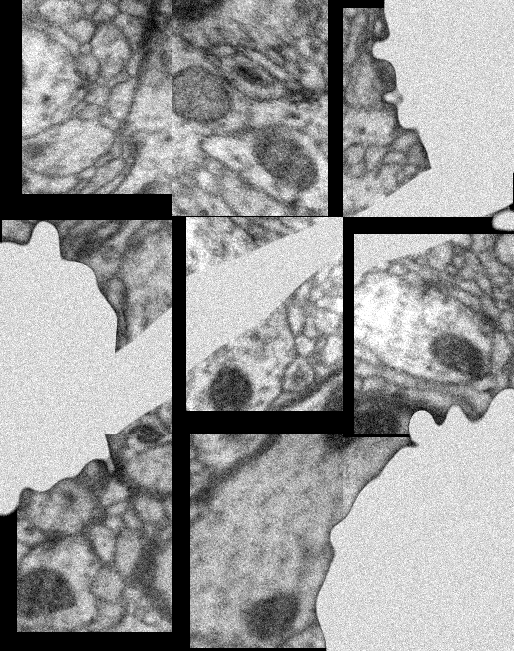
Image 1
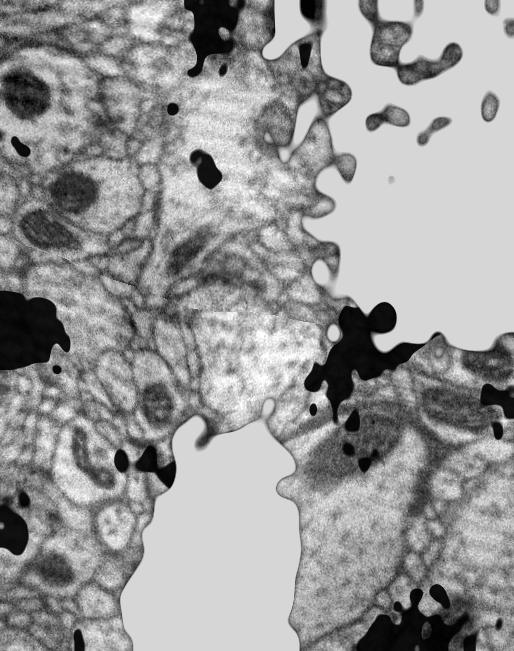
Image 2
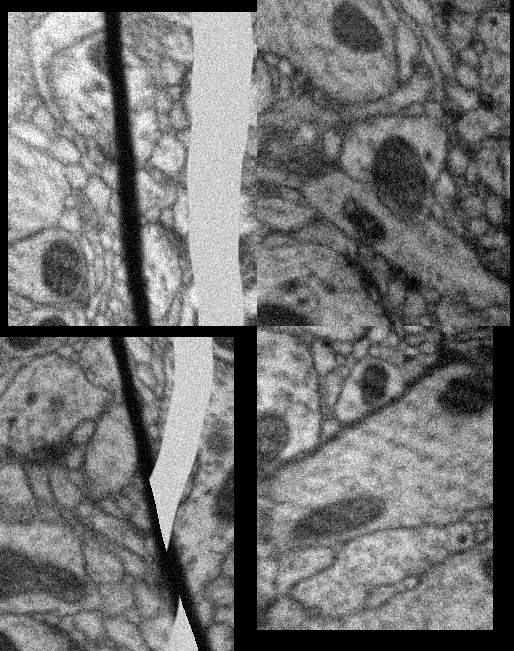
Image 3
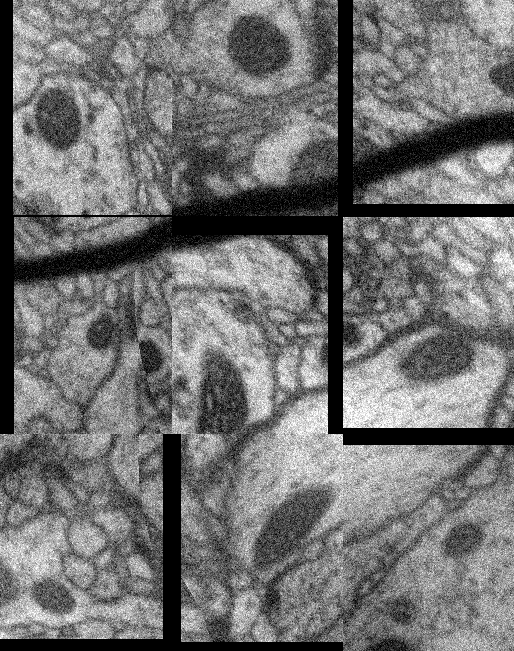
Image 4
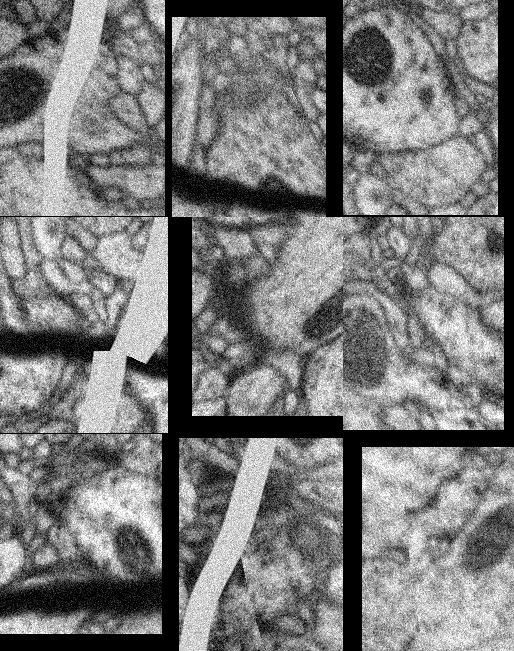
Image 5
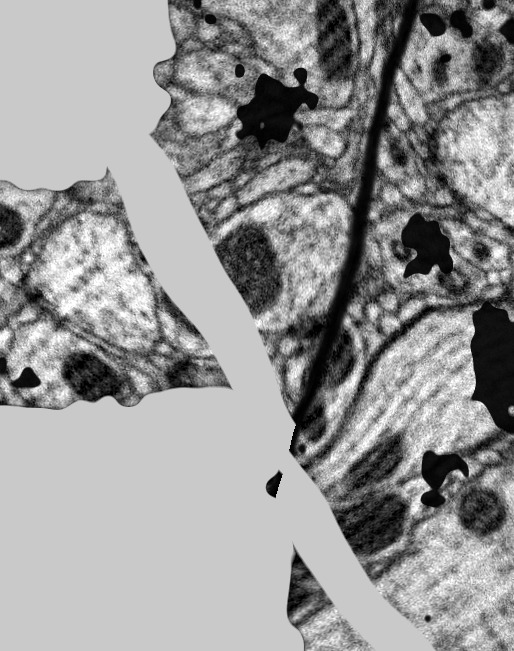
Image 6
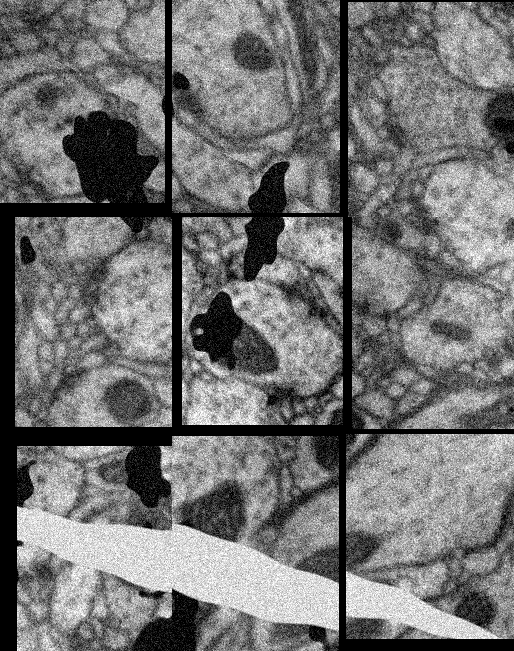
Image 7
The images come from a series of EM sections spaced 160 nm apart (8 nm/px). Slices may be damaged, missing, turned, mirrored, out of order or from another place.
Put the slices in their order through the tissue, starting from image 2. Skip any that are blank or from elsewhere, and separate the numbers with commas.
2, 1, 5, 4, 3, 7, 6

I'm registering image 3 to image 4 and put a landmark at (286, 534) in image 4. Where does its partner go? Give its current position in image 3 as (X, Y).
(307, 547)

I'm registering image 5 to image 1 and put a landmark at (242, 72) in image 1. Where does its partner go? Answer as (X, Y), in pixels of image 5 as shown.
(351, 267)

